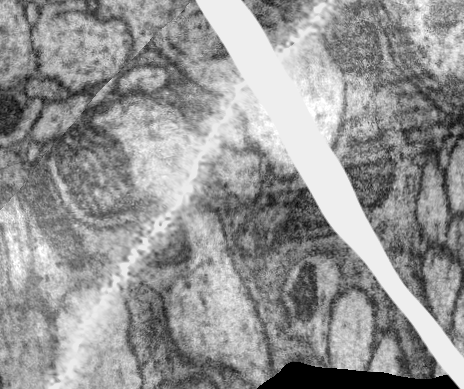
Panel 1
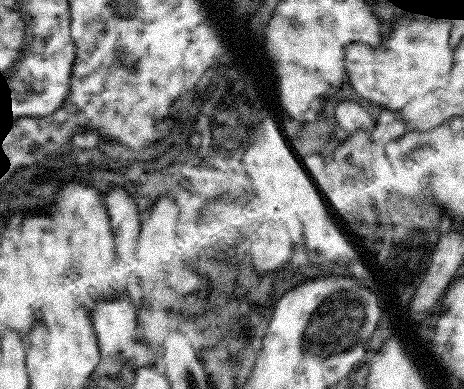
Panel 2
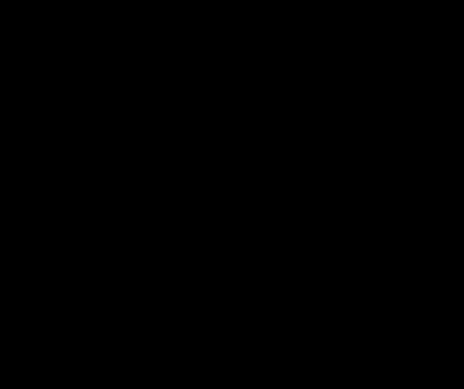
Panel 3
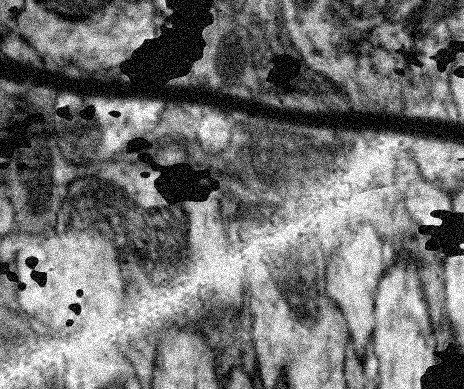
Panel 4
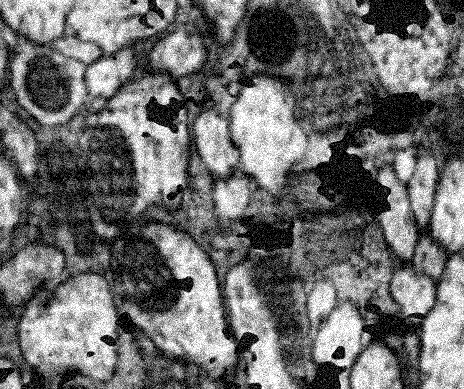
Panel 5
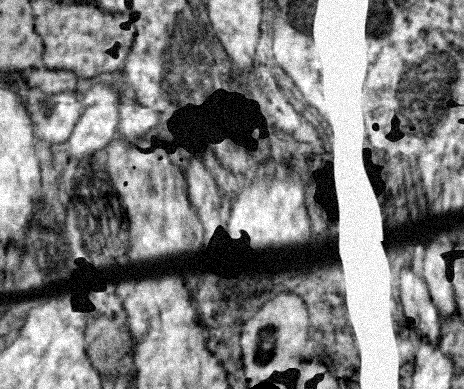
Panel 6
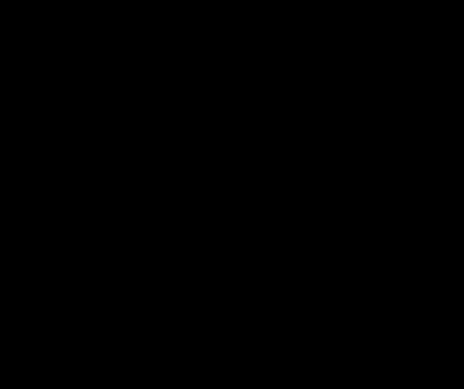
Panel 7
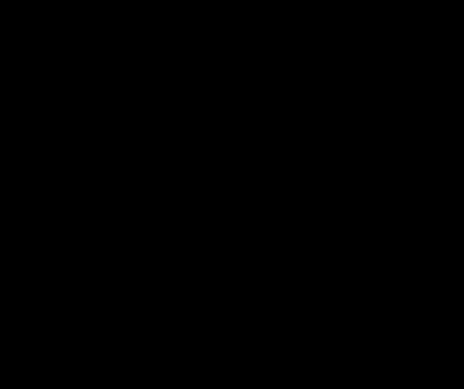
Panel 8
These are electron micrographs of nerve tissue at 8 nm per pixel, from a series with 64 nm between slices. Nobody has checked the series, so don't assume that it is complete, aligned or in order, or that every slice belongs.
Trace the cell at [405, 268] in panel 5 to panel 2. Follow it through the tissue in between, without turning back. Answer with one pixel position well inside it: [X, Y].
[114, 322]

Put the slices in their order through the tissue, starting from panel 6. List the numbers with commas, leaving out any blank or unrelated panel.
6, 1, 2, 5, 4

